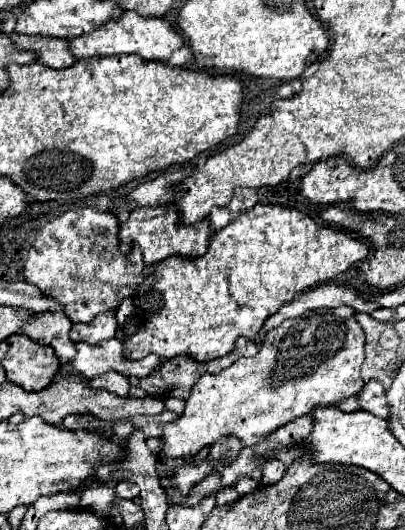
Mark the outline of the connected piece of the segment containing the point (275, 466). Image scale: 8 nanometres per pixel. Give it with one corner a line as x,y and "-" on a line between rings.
267,462
263,466
263,476
261,482
263,484
275,484
285,476
285,466
281,466
281,462

